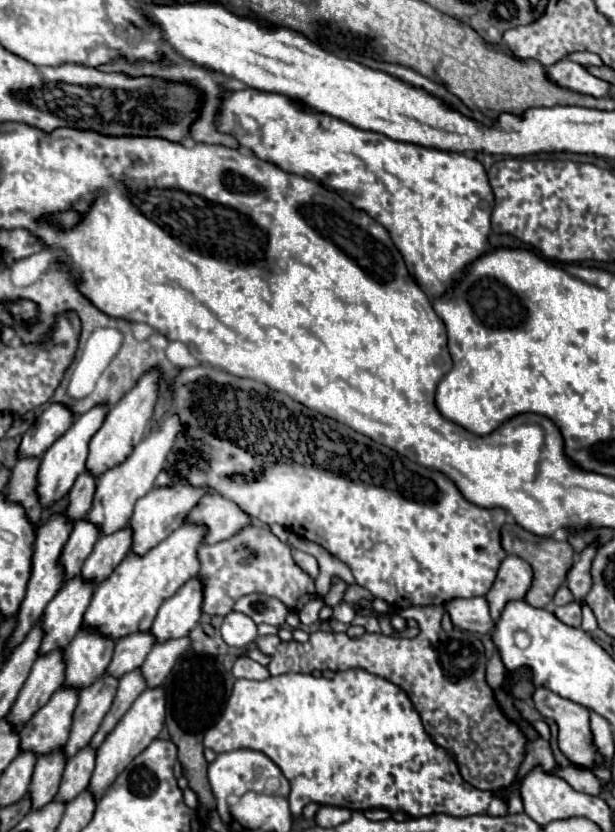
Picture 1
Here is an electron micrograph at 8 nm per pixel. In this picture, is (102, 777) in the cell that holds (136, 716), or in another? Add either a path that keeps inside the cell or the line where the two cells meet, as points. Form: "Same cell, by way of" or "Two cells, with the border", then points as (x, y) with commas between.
Same cell, by way of (113, 757)

